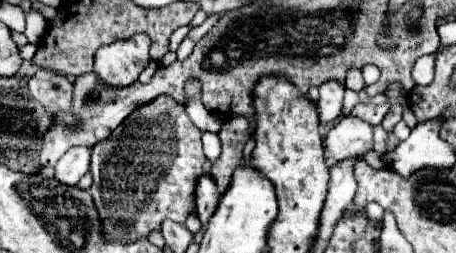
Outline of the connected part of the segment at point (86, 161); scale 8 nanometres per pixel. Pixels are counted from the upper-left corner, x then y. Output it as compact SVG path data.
M72 148L58 160L54 178L60 184L76 186L78 180L88 172L88 168L90 168L90 150L88 148Z

